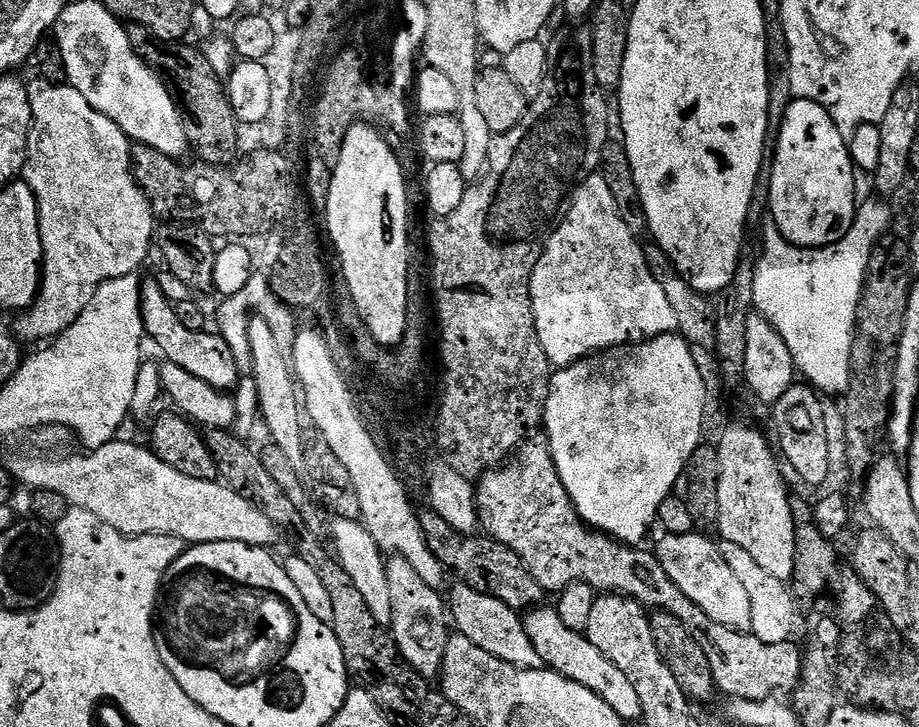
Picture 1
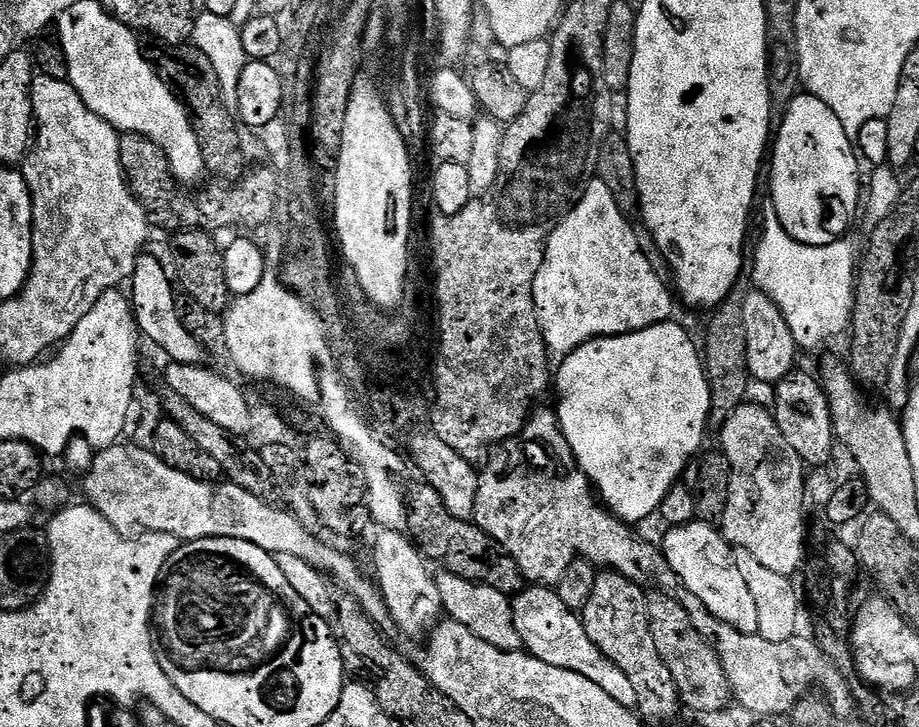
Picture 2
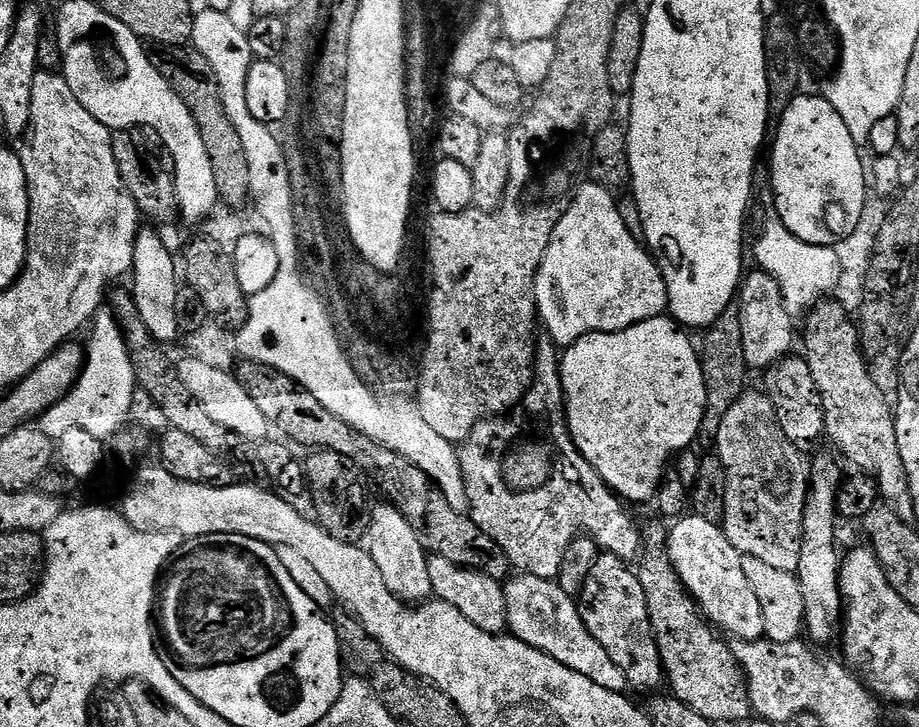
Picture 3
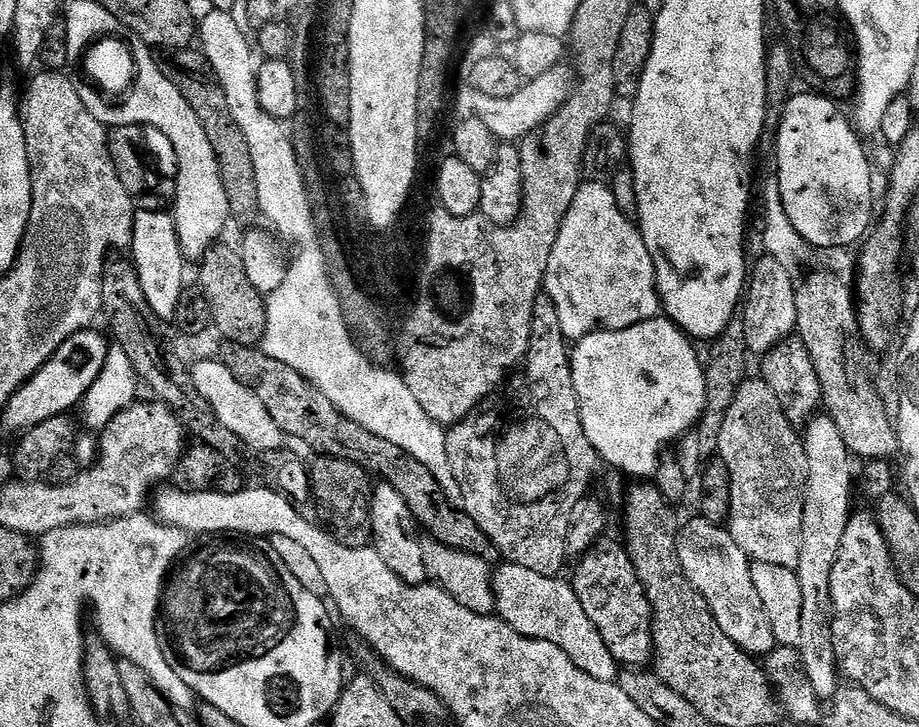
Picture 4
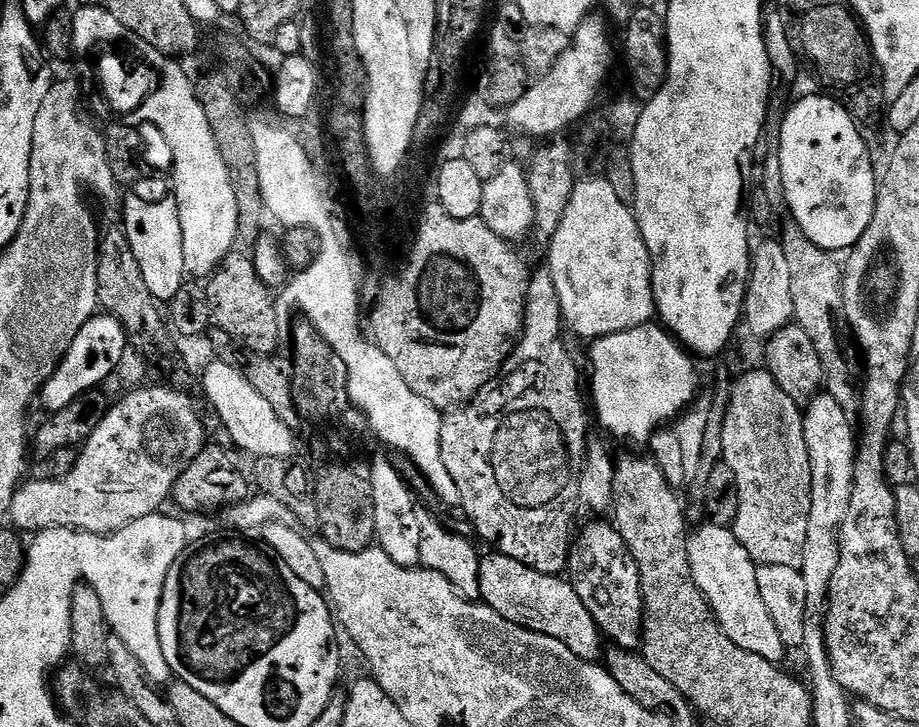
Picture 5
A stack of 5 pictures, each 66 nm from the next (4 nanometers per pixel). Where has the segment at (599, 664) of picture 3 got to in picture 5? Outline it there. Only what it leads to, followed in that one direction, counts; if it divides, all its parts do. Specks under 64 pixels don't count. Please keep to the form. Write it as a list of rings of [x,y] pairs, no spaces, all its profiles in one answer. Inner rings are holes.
[[[485,555],[480,561],[480,600],[483,603],[519,628],[546,634],[546,638],[558,638],[558,642],[574,650],[580,660],[596,662],[601,659],[602,637],[598,626],[567,579],[530,570],[530,566],[514,562],[509,556],[491,555]]]

